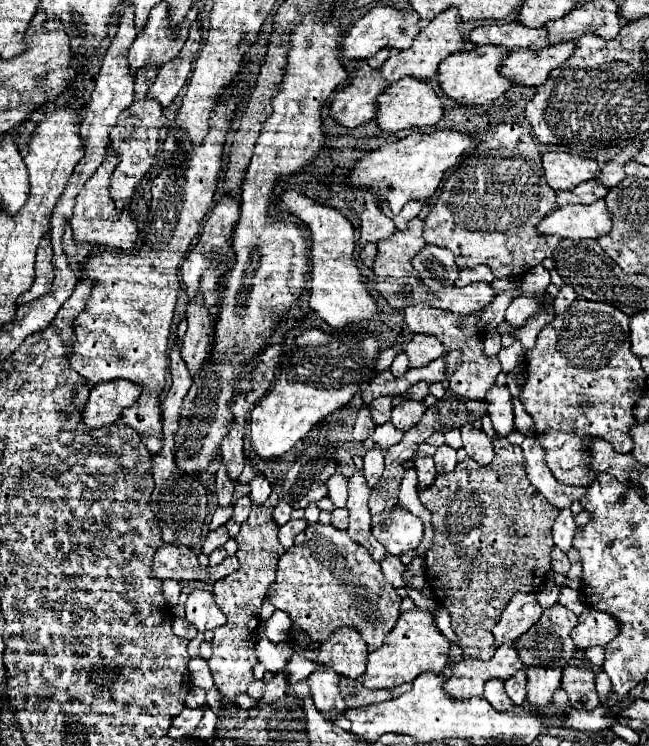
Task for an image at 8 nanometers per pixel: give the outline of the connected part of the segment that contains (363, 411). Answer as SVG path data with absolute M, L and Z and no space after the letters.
M363 404L361 408L359 408L359 412L357 412L357 422L355 422L355 426L353 426L353 438L357 440L357 442L363 442L363 440L367 440L369 436L371 436L371 432L375 430L375 422L371 420L371 408L367 406L367 404Z

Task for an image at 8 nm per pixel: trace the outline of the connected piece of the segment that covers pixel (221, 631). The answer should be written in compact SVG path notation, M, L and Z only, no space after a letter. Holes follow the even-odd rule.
M277 492L269 496L269 500L261 506L253 506L249 512L249 518L245 524L241 524L241 530L237 534L237 558L241 562L239 572L219 580L213 584L213 596L217 606L223 610L227 616L227 624L221 628L213 630L213 656L207 660L215 686L221 692L223 698L227 698L231 704L235 704L235 698L243 692L247 692L247 686L255 680L253 678L253 668L257 664L257 654L255 654L255 644L257 644L257 626L259 626L259 612L261 612L261 602L267 594L267 588L275 582L275 570L281 554L285 548L281 546L277 532L279 526L273 526L273 518L269 510L277 504ZM271 522L271 526L267 526Z

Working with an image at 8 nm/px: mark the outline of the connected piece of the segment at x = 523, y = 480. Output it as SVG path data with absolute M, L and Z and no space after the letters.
M495 438L495 458L491 464L487 466L479 466L475 464L475 460L463 460L463 462L457 462L455 470L449 472L449 474L439 474L431 486L427 488L419 488L419 500L421 504L431 512L431 522L433 522L433 544L431 548L425 552L425 570L427 570L427 582L431 584L431 592L435 592L435 598L439 600L439 604L449 612L451 616L451 628L453 632L457 634L457 640L459 640L459 648L463 650L463 656L465 658L479 658L479 660L487 660L495 654L495 636L491 632L491 628L497 624L501 612L505 610L507 602L511 600L511 596L515 592L537 592L543 582L545 582L545 574L549 570L549 562L551 562L551 548L553 548L553 540L551 540L551 528L553 528L553 522L559 514L559 510L547 502L547 498L535 490L535 486L527 480L525 472L523 472L523 452L519 446L511 446L507 442L507 438Z

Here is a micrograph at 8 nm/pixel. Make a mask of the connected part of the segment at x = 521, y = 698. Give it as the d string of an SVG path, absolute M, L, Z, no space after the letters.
M523 668L515 676L505 680L505 690L507 690L509 698L515 704L523 704L525 702L525 670Z

